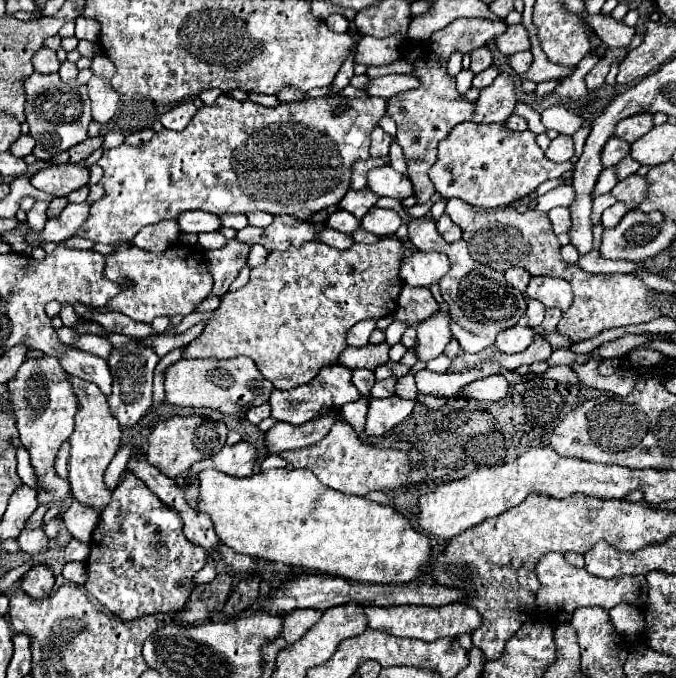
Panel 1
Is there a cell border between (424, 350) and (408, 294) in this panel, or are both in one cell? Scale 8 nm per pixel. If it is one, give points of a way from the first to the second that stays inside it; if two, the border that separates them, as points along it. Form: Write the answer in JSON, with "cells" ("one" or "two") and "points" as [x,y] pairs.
{"cells":"two","points":[[416,328],[420,326],[421,323],[424,323],[425,319],[430,319],[433,318],[435,315],[440,314],[442,306]]}

